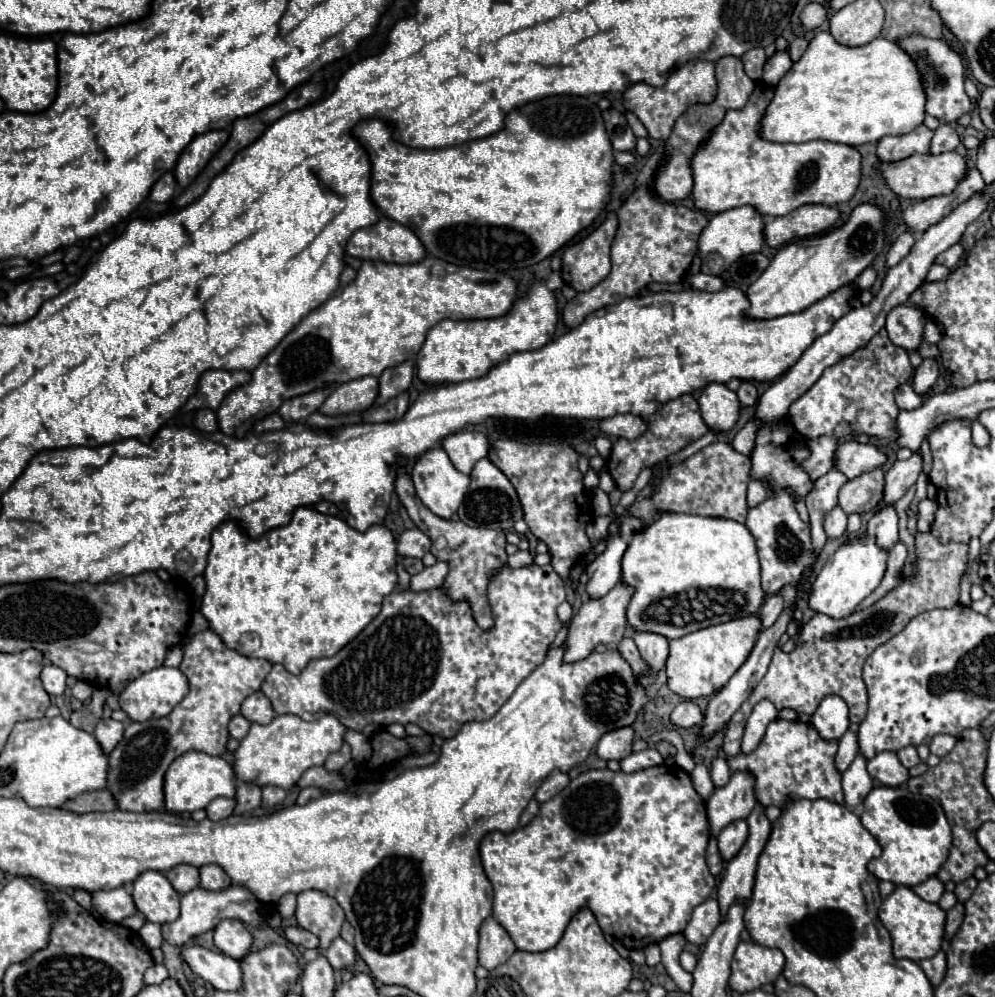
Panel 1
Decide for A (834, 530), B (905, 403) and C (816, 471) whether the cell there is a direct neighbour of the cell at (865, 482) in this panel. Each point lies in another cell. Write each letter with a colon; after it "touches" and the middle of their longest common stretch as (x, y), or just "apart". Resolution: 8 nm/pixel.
A: touches (842, 509)
B: apart
C: apart

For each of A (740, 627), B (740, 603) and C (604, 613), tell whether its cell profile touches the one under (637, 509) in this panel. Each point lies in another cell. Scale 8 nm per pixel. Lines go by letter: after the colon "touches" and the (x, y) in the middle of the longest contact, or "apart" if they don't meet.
A: apart
B: touches (695, 514)
C: apart

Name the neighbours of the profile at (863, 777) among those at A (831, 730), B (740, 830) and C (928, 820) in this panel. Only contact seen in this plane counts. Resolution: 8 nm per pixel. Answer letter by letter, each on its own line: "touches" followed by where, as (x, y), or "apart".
A: apart
B: apart
C: touches (866, 797)

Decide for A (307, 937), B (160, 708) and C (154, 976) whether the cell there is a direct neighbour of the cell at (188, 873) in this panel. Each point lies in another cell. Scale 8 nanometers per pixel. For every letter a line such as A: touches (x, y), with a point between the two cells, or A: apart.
A: apart
B: apart
C: apart

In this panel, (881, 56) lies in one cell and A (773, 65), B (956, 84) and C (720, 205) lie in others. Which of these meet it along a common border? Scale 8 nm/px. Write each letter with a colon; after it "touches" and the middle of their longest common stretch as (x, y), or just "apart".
A: touches (784, 75)
B: touches (919, 73)
C: touches (795, 142)

